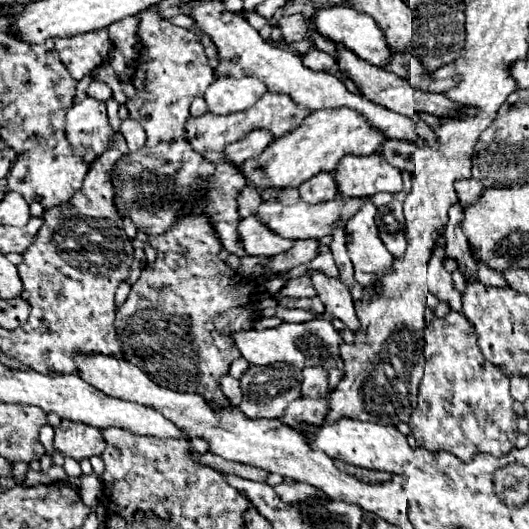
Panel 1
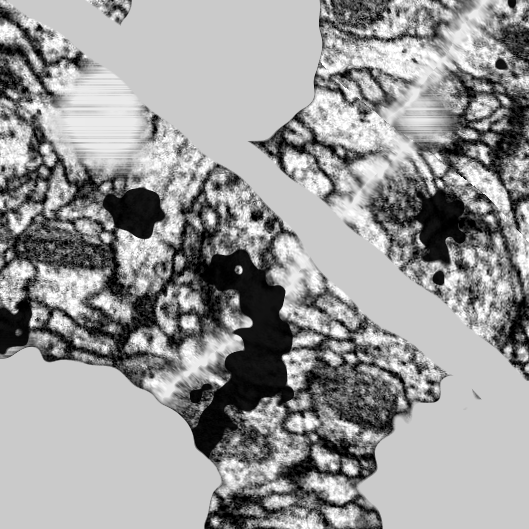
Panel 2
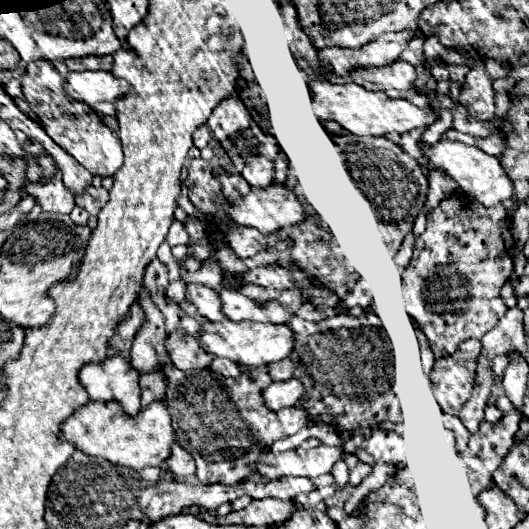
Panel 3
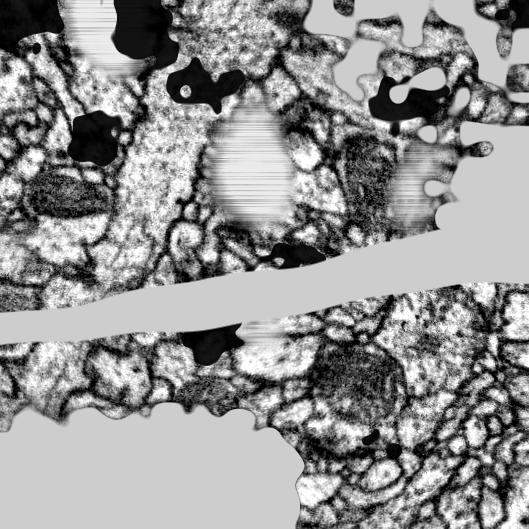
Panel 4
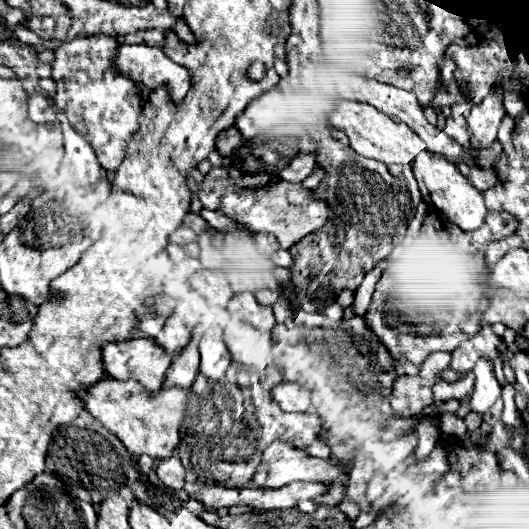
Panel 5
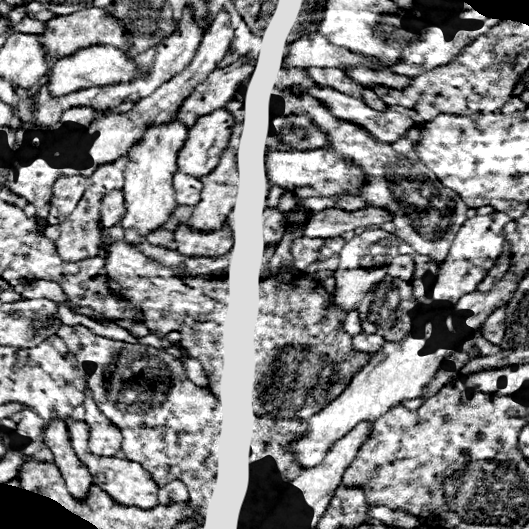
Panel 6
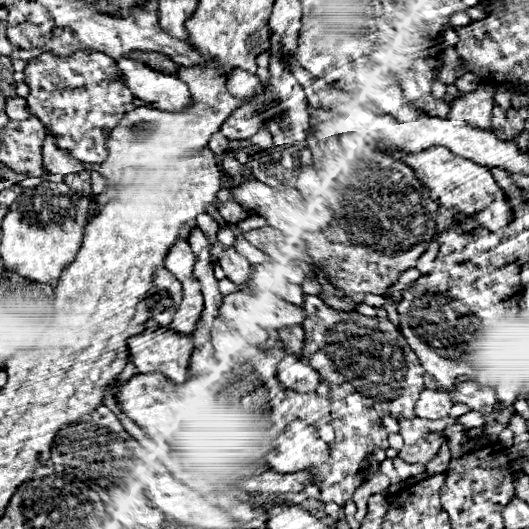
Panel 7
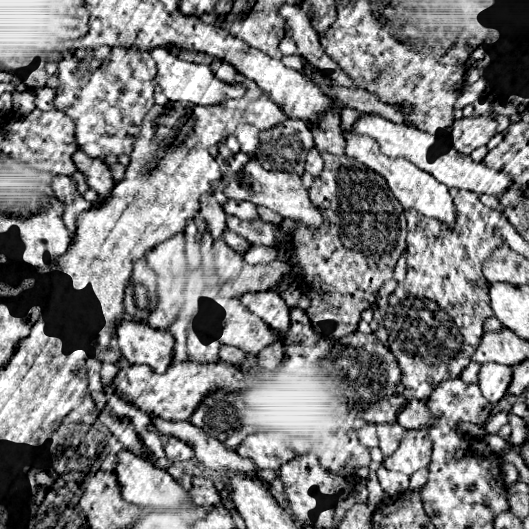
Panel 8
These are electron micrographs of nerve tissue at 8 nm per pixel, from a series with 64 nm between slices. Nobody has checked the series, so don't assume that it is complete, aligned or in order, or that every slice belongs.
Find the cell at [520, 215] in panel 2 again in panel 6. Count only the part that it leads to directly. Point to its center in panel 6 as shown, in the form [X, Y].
[128, 483]

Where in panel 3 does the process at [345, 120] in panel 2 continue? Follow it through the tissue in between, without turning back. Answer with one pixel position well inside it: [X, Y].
[362, 112]

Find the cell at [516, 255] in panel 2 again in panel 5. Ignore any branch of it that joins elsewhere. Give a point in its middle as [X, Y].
[440, 184]

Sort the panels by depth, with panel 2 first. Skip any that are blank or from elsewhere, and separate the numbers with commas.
2, 4, 3, 5, 7, 8, 1, 6

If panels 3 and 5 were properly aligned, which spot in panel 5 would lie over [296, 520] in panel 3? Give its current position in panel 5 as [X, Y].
[303, 528]

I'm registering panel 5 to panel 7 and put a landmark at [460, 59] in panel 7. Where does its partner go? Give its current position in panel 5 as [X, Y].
[460, 83]

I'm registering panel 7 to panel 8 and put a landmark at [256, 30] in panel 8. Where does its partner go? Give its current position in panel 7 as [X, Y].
[233, 43]

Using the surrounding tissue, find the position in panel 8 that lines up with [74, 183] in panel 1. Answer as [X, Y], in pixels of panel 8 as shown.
[431, 396]

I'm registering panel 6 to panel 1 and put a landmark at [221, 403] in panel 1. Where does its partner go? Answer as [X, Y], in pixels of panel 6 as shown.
[376, 356]

